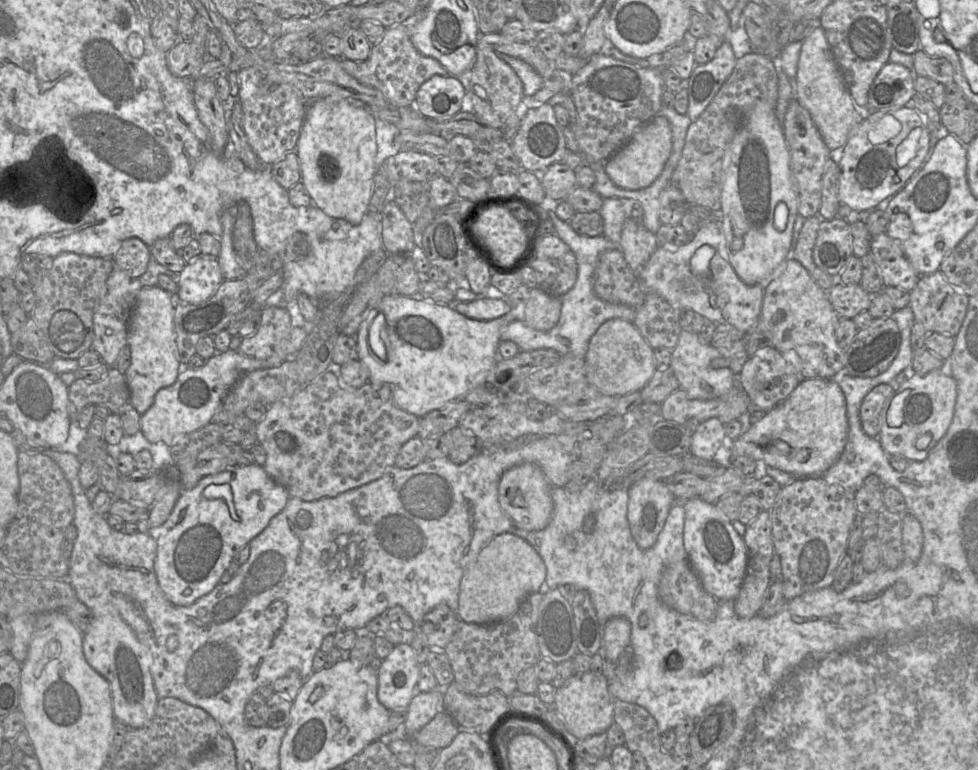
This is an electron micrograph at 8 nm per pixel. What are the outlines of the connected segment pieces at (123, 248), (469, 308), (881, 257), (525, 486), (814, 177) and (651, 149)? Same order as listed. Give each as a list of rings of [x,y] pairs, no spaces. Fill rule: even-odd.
[[[130,237],[121,241],[111,259],[115,267],[133,278],[139,278],[147,270],[151,259],[150,248],[140,238]]]
[[[455,288],[455,301],[453,308],[458,313],[475,320],[489,321],[502,317],[511,311],[511,305],[506,298],[489,299],[479,297],[476,300],[464,302],[468,296],[468,290],[464,288]]]
[[[887,233],[872,239],[873,254],[884,286],[892,286],[910,292],[916,286],[920,274],[916,272],[904,254],[900,244]]]
[[[522,463],[506,470],[499,481],[498,499],[502,510],[520,528],[540,531],[546,528],[552,518],[552,485],[542,469],[533,463]]]
[[[793,98],[784,117],[784,136],[790,154],[790,170],[798,195],[798,213],[810,218],[819,212],[822,199],[822,175],[832,152],[826,146],[810,113]]]
[[[656,115],[641,126],[617,152],[604,162],[604,170],[611,181],[626,190],[650,186],[662,172],[672,149],[672,131],[666,117]]]

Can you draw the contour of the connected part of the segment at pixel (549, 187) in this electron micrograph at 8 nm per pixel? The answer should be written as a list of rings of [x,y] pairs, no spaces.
[[[553,163],[539,174],[546,196],[563,201],[577,187],[575,171],[562,163]]]

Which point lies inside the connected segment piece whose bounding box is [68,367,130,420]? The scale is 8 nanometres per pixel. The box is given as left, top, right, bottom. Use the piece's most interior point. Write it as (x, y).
(112, 391)

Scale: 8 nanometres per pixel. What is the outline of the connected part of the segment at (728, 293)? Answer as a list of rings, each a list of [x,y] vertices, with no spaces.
[[[721,220],[703,225],[687,243],[681,246],[663,247],[659,245],[641,270],[639,280],[646,292],[657,293],[674,308],[691,309],[715,324],[729,324],[748,333],[760,319],[764,288],[761,284],[747,285],[737,276],[729,263]]]

